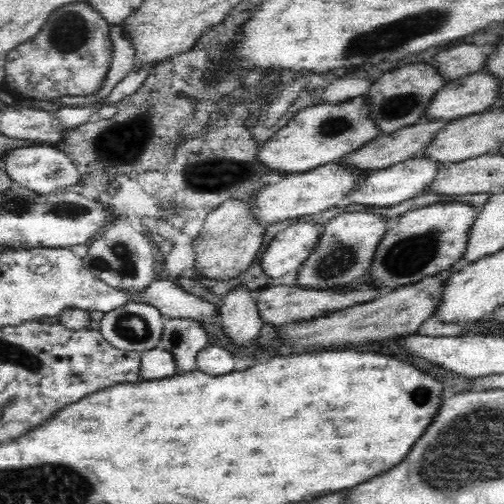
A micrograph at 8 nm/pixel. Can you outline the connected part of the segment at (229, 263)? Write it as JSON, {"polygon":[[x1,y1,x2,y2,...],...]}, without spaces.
{"polygon":[[226,200,215,208,202,221,200,234,194,239,193,245,196,253,196,272,202,278,210,280,232,280,252,265,265,235,266,224,259,224,250,215,249,201]]}

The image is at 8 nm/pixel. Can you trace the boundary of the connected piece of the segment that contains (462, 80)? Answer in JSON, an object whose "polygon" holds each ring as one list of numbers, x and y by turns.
{"polygon":[[485,71,464,75,455,79,448,80,445,87,434,92,422,120,426,121,456,121,470,114,480,114,486,112,497,97,498,79,487,74]]}

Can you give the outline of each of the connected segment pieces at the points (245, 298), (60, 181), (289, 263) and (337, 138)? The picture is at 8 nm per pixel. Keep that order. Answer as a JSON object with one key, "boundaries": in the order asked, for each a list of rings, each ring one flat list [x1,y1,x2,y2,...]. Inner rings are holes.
{"boundaries":[[[238,285,222,298,218,324,230,340,230,344,236,348,249,346,259,337,264,326,255,301,257,296,258,290]],[[30,143,22,148,13,148,1,159,3,160,2,169,14,183,38,193,61,192,63,188,78,184,84,174,84,171,77,167,74,160,65,152,48,144]],[[298,220,276,234,262,259,262,270,269,278,282,278,298,270,313,253,323,225]],[[366,96,349,97,344,102,317,104,299,110,284,128,260,145,257,160,270,168,271,172,286,175,302,173,340,161,380,135,378,127,370,120]]]}

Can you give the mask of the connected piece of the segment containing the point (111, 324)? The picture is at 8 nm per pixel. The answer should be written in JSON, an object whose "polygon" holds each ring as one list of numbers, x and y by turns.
{"polygon":[[130,300,129,304,104,313,95,327,112,347,143,353,157,348,162,338,164,319,163,314,153,306]]}

